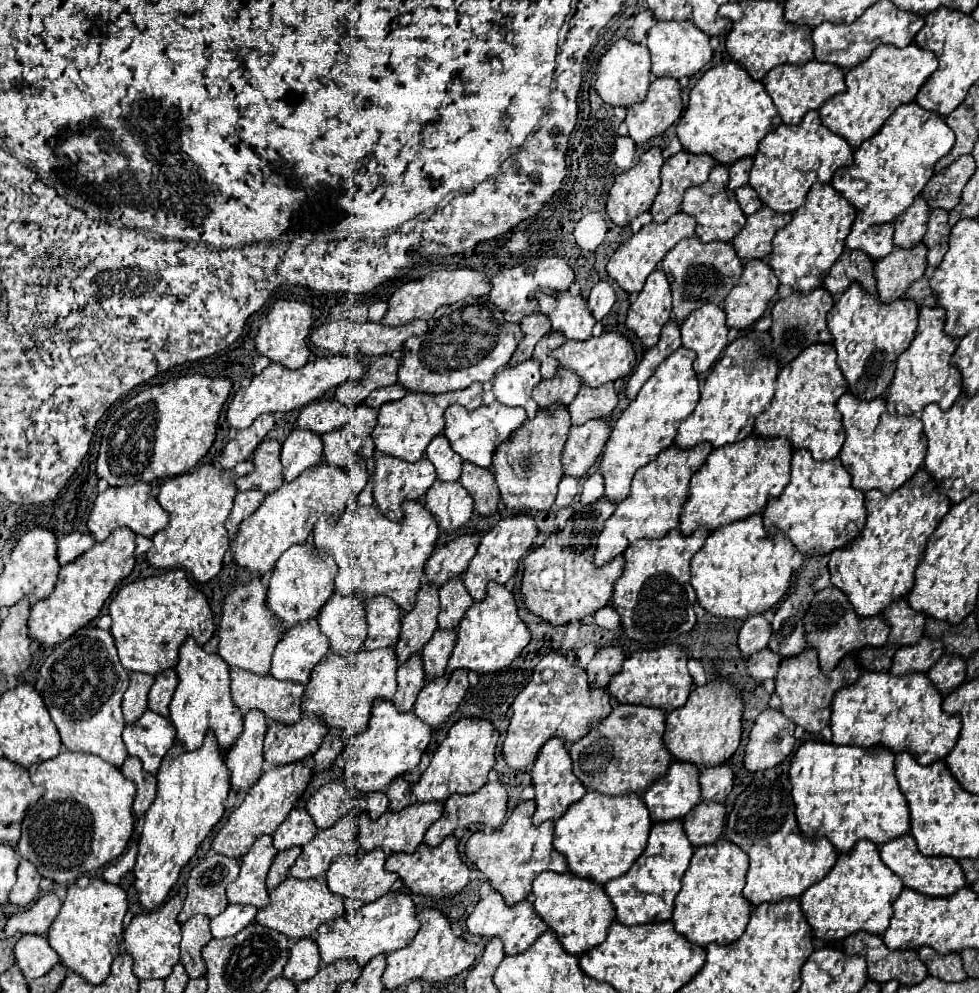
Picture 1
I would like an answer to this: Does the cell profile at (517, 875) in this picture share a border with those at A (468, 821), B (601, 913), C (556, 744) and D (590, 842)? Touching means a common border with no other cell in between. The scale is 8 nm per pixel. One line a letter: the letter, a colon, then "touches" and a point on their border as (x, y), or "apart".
A: touches (486, 828)
B: touches (543, 871)
C: touches (534, 814)
D: touches (556, 849)

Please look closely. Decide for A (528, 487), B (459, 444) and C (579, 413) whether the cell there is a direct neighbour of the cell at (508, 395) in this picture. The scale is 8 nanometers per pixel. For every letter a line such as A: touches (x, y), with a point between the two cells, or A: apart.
A: touches (534, 414)
B: touches (514, 405)
C: apart

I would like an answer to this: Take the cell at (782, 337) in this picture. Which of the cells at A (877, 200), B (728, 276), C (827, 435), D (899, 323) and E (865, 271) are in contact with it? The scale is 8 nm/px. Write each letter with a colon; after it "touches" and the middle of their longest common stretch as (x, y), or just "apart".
A: apart
B: apart
C: touches (804, 350)
D: touches (826, 321)
E: touches (828, 290)

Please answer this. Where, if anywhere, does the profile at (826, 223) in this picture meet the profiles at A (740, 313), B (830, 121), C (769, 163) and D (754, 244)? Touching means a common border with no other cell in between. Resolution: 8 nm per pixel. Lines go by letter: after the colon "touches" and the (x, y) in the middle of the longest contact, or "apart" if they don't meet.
A: touches (773, 271)
B: apart
C: touches (808, 192)
D: touches (774, 236)

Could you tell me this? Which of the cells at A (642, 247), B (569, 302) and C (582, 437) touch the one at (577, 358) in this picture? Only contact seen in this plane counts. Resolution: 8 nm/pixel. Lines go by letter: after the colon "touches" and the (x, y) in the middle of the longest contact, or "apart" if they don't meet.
A: apart
B: touches (579, 339)
C: apart

